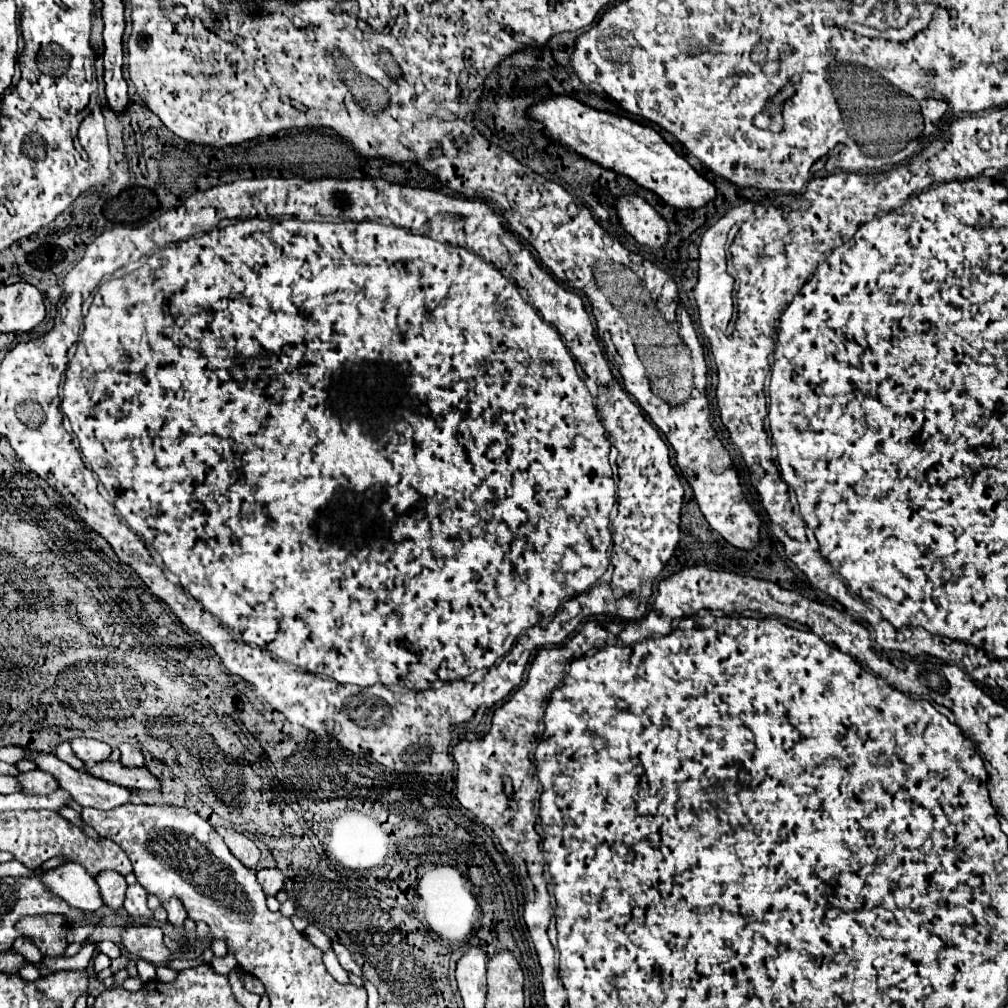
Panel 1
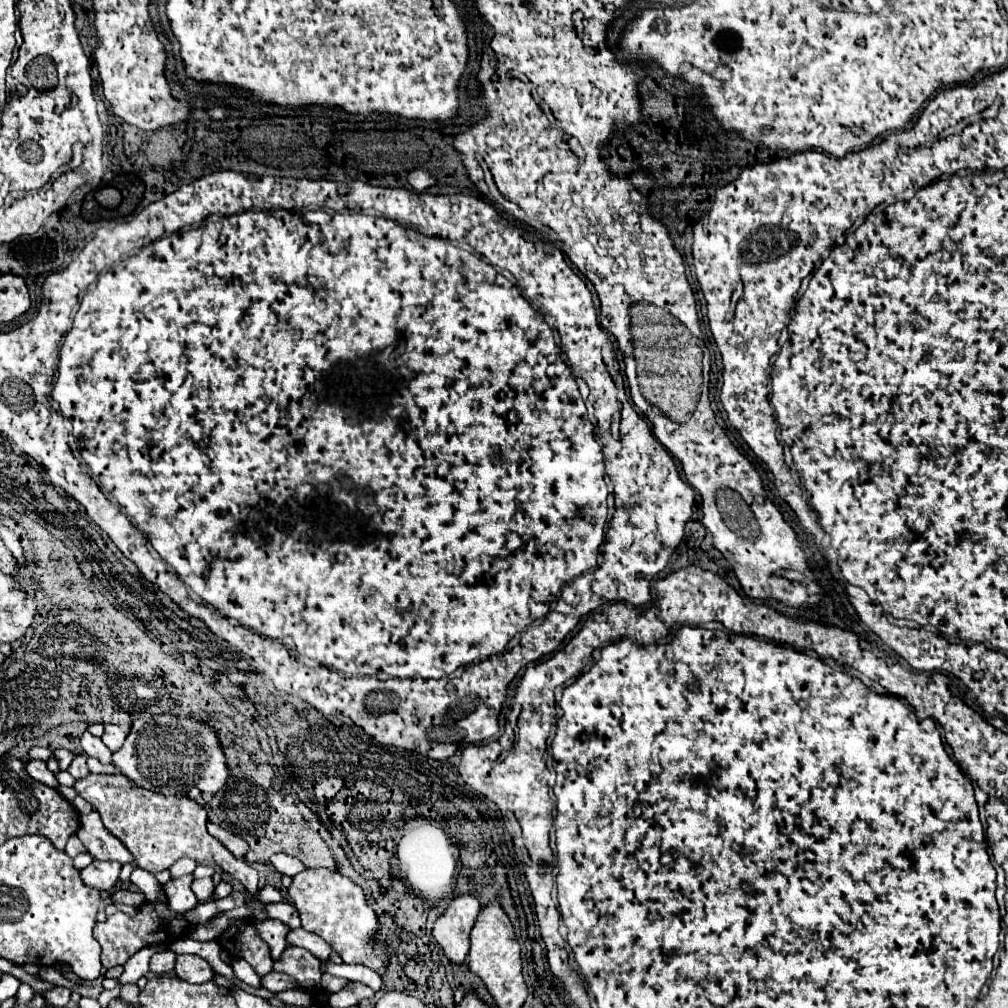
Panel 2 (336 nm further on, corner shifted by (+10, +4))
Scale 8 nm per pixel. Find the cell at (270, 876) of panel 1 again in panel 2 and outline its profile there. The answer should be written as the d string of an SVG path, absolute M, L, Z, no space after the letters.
M285 853L271 855L271 865L275 867L277 873L281 873L285 877L295 877L297 873L301 873L305 869L305 865L297 857L289 857Z

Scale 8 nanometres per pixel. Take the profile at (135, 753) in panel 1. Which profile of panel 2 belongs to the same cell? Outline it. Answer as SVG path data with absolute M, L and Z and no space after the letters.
M105 725L105 733L101 739L111 751L117 751L123 745L125 737L127 737L127 733L119 725Z

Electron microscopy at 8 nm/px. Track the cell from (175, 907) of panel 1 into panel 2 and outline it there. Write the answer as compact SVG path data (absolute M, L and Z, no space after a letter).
M181 857L169 871L171 871L171 877L173 879L177 879L177 877L181 877L181 875L189 875L189 873L193 873L193 869L195 869L195 861L193 859L189 859L189 857Z

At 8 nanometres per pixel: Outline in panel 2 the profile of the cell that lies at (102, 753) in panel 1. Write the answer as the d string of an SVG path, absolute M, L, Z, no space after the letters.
M89 731L83 733L81 745L83 745L83 749L85 749L87 755L97 757L101 763L111 763L111 751L105 747L105 743L99 737L93 737Z

